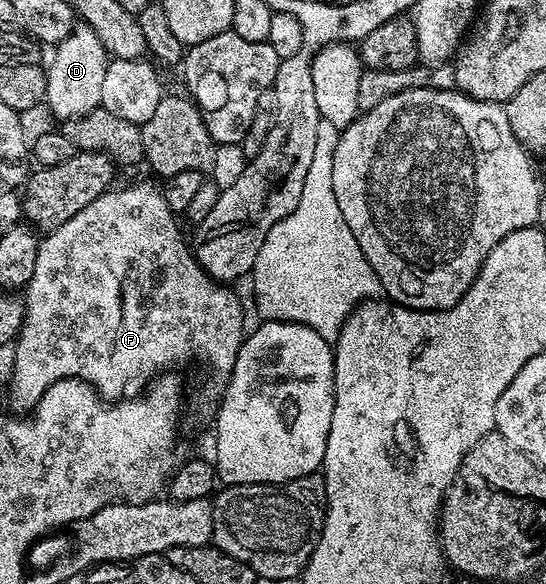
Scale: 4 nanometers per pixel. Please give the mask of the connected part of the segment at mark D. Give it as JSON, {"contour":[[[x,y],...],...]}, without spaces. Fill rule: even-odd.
{"contour":[[[77,23],[70,35],[55,45],[53,52],[56,53],[52,61],[46,64],[48,81],[44,98],[46,108],[57,116],[57,121],[73,120],[100,107],[102,81],[106,78],[110,57],[102,42],[98,42],[94,30],[86,23]]]}

